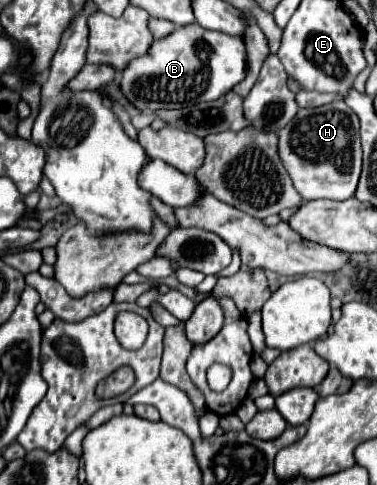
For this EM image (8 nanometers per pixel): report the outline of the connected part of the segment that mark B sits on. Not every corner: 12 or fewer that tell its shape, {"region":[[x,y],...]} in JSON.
{"region":[[198,24],[122,72],[142,112],[186,108],[246,76],[238,36]]}

